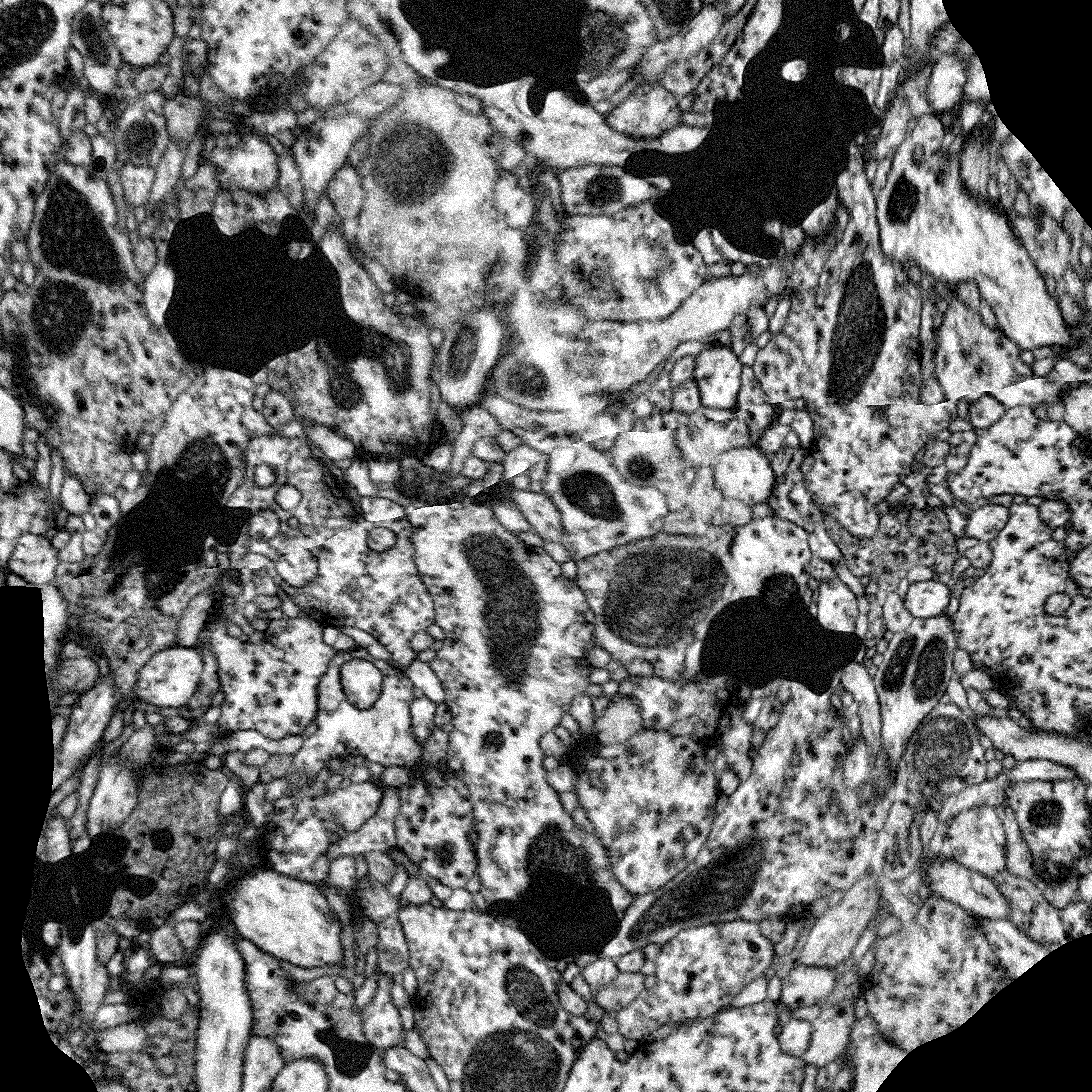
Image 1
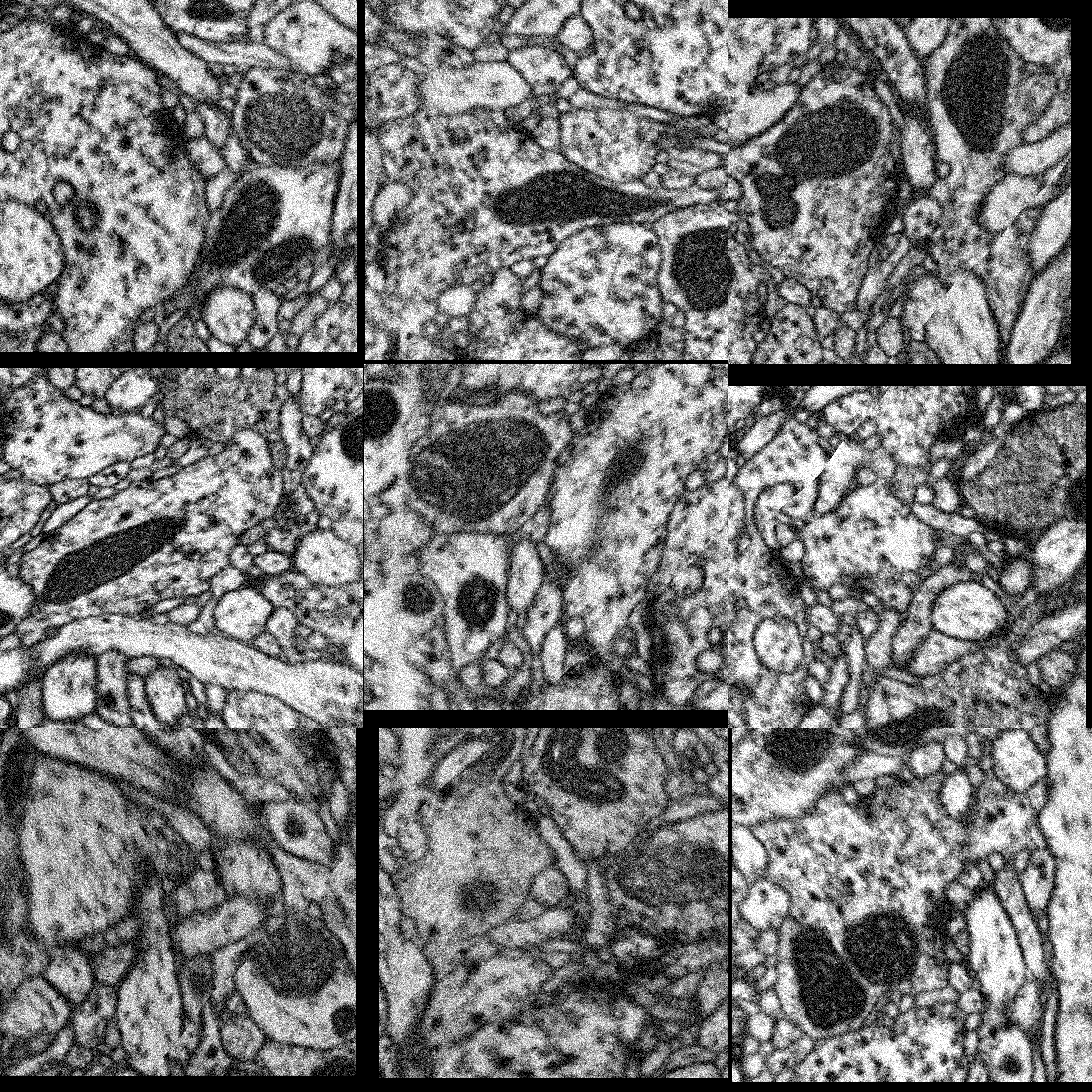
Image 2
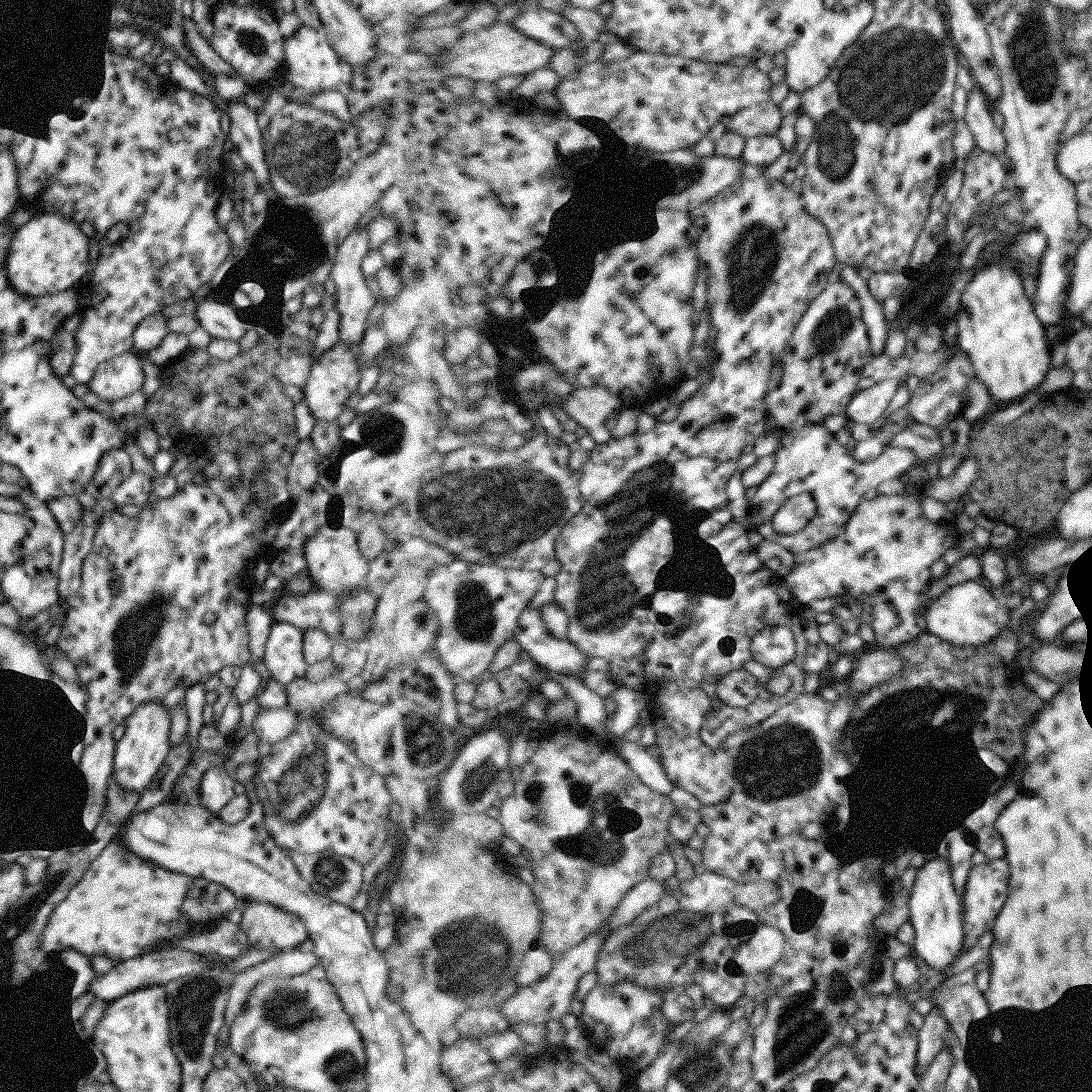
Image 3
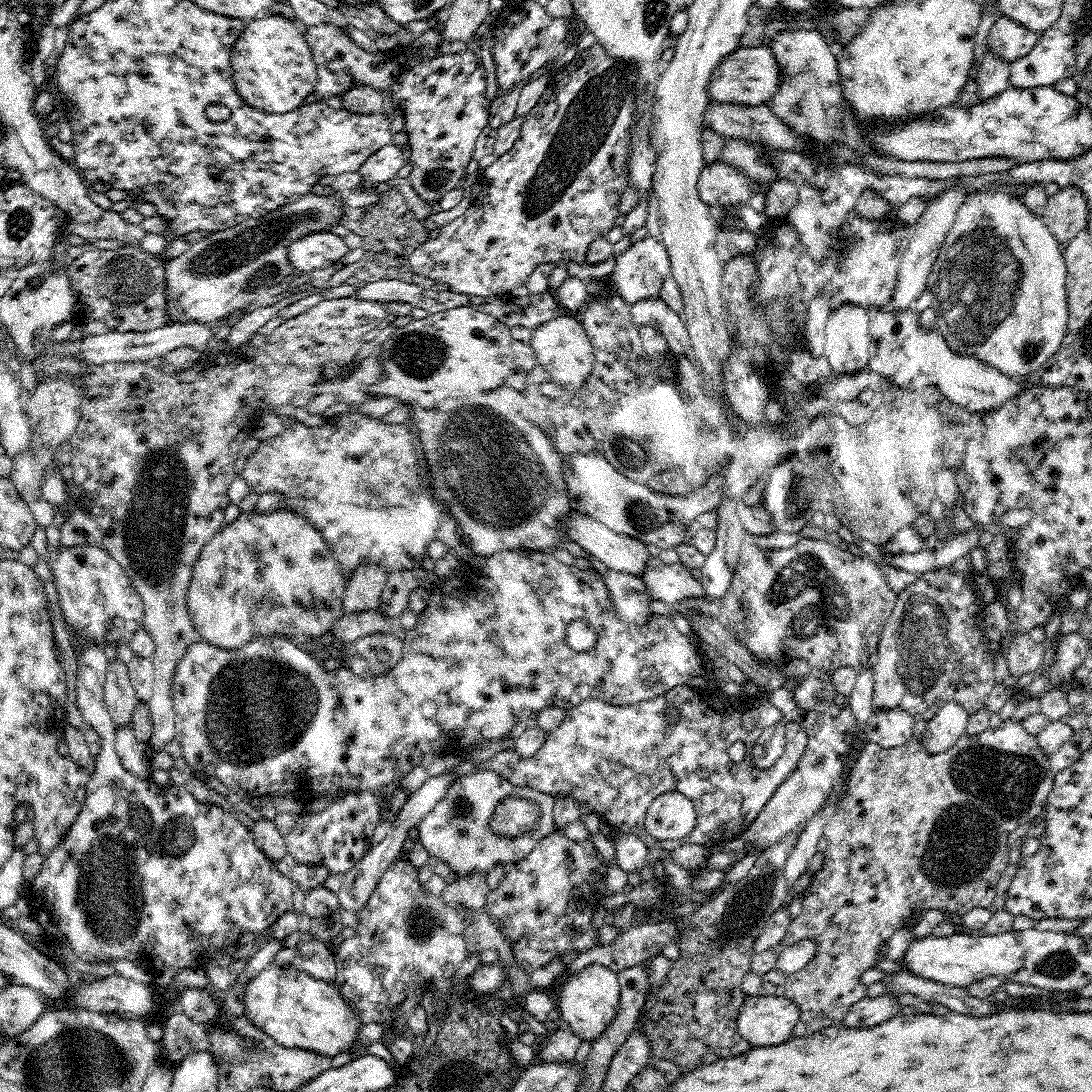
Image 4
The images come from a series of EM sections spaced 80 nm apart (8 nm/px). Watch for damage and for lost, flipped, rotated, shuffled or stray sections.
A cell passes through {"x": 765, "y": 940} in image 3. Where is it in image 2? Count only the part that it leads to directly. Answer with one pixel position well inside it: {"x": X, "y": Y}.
{"x": 770, "y": 902}

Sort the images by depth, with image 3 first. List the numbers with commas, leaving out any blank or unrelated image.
3, 1, 2, 4

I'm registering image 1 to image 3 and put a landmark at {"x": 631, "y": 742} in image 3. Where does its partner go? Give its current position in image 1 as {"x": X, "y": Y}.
{"x": 348, "y": 458}

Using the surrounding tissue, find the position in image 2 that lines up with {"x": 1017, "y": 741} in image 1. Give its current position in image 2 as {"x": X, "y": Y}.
{"x": 199, "y": 78}

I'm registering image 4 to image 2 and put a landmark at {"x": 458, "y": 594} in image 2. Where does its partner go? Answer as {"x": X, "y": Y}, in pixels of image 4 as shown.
{"x": 627, "y": 494}

